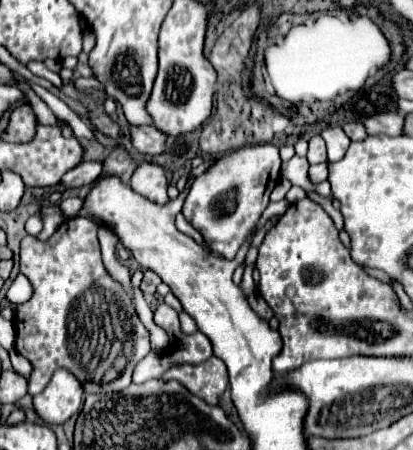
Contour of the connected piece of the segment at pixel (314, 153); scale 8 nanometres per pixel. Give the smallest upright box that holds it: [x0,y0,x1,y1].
[307,135,327,165]

